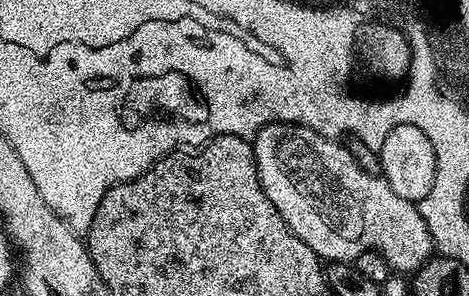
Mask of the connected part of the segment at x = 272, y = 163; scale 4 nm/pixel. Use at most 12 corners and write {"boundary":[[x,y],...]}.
{"boundary":[[252,139],[263,192],[326,263],[434,253],[417,211],[337,140]]}

